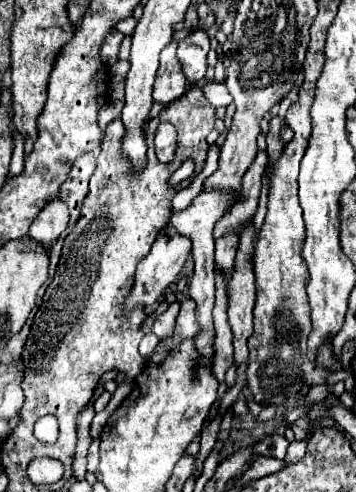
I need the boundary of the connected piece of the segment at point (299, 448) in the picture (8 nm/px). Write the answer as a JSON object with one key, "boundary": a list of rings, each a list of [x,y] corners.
{"boundary":[[[307,431],[307,437],[303,441],[294,441],[290,447],[288,447],[288,453],[286,453],[286,457],[284,457],[284,463],[286,465],[290,465],[290,463],[296,463],[296,461],[300,461],[302,457],[304,457],[304,453],[306,453],[306,445],[308,445],[308,439],[311,437],[311,432]]]}

